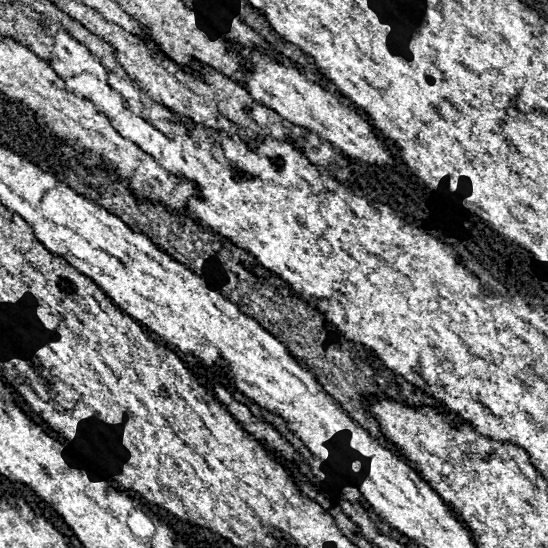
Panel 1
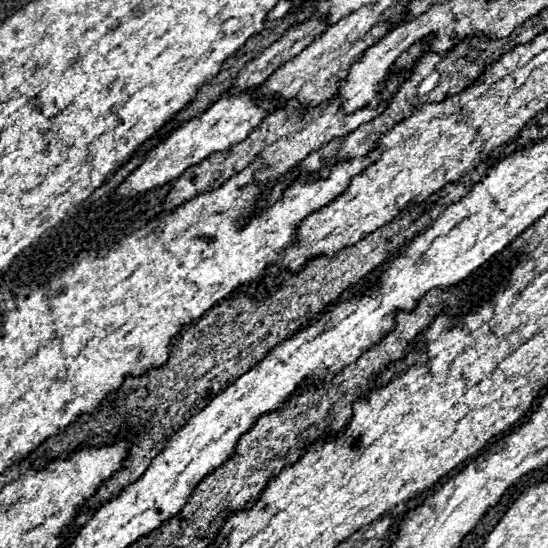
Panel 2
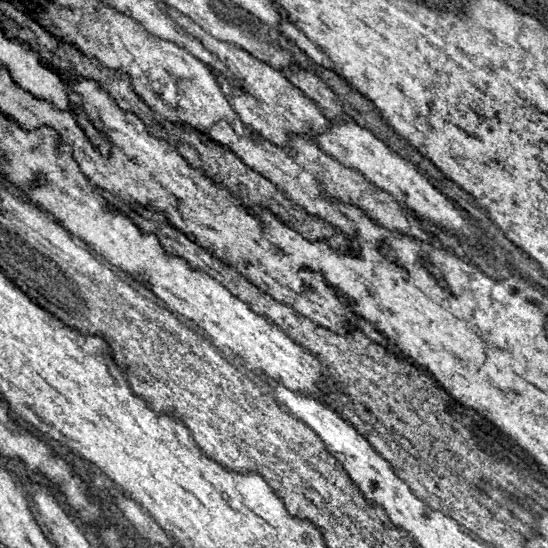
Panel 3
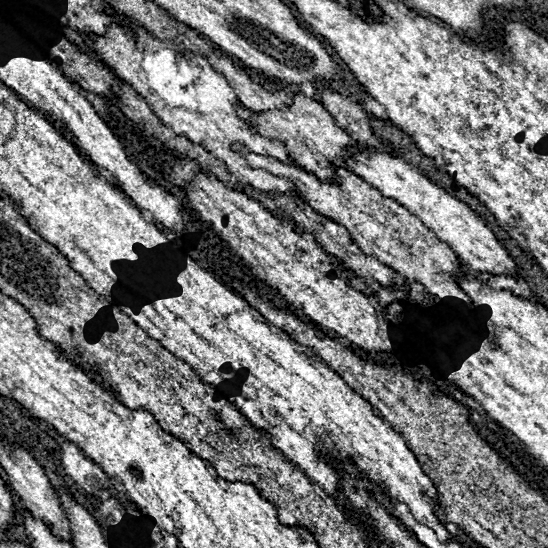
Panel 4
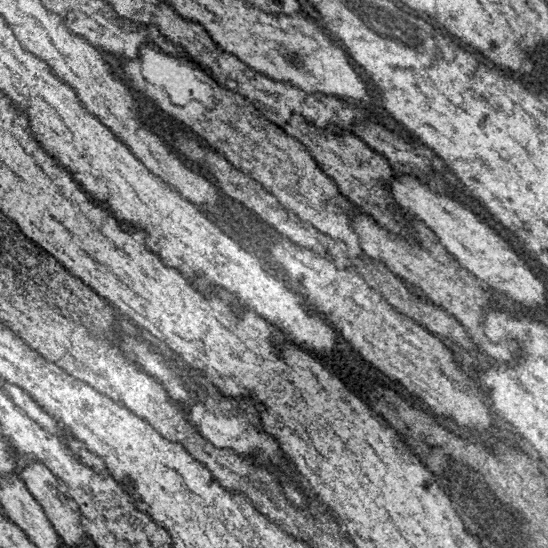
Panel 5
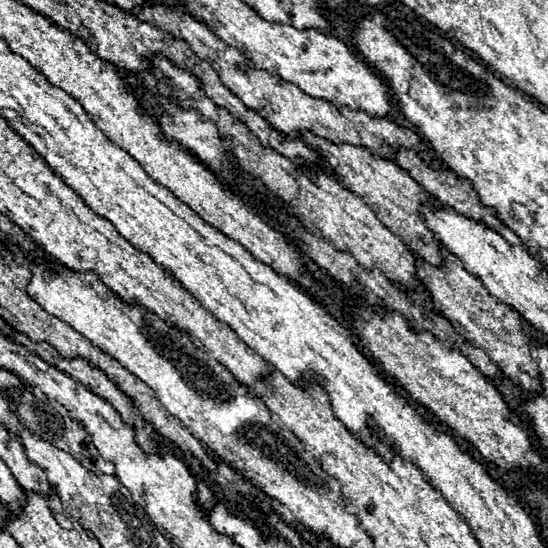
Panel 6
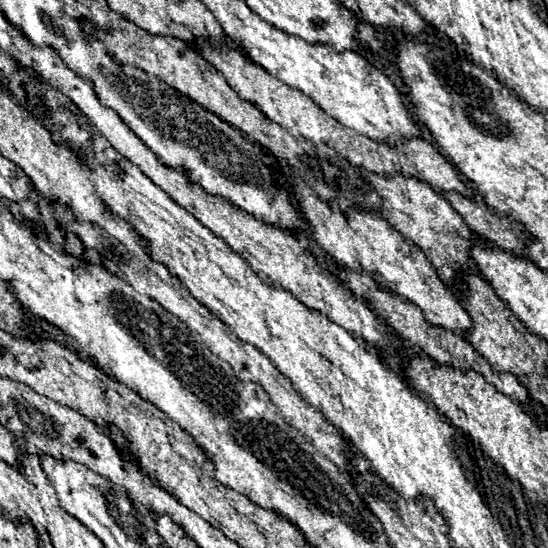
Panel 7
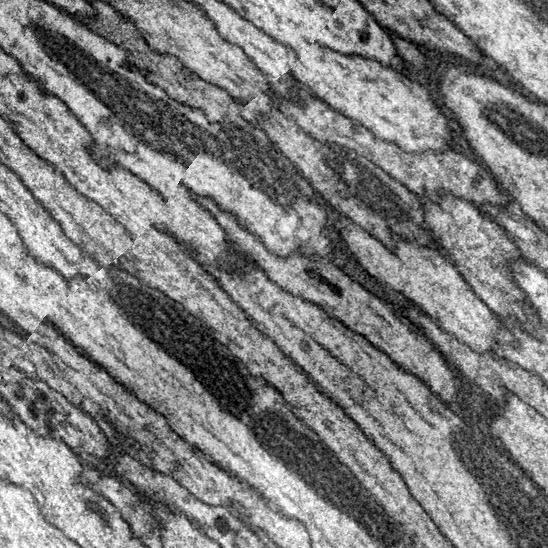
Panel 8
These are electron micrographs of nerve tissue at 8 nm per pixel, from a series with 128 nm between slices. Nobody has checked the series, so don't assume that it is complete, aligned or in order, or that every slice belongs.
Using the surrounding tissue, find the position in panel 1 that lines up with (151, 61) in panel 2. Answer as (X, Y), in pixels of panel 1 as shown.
(396, 61)

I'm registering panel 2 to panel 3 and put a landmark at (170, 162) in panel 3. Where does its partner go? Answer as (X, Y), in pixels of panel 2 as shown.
(377, 162)

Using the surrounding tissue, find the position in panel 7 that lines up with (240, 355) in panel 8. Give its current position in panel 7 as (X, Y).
(232, 364)

